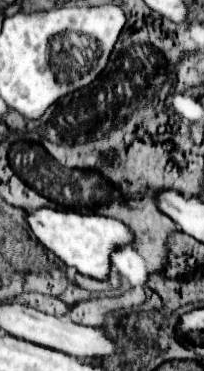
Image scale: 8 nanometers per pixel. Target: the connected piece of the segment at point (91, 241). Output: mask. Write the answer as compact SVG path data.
M38 207L36 211L26 211L26 223L36 237L36 241L46 249L52 251L64 265L74 267L82 275L94 279L106 279L110 267L110 253L132 241L132 231L116 219L94 215L94 213L78 213L70 209L52 209L52 207Z

